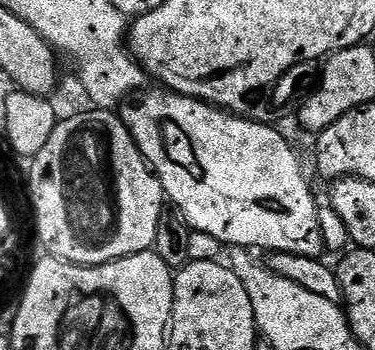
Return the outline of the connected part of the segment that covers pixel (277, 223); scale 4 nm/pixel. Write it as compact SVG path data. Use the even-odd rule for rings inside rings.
M146 88L128 98L121 103L119 113L125 127L131 132L135 144L141 149L141 154L153 168L161 187L165 189L165 197L170 203L177 205L179 213L185 217L184 225L190 231L207 233L215 236L226 247L248 248L250 251L265 250L264 252L291 252L299 256L311 256L321 258L321 249L325 246L325 238L321 235L321 218L317 215L317 202L313 199L313 190L309 187L309 182L305 179L305 170L301 167L301 162L297 159L297 154L292 145L289 145L285 137L281 134L276 125L263 122L253 122L250 118L241 118L237 114L231 114L228 110L220 110L218 106L213 106L210 102L200 102L197 98L188 98L185 94L175 94L171 90L164 88Z

